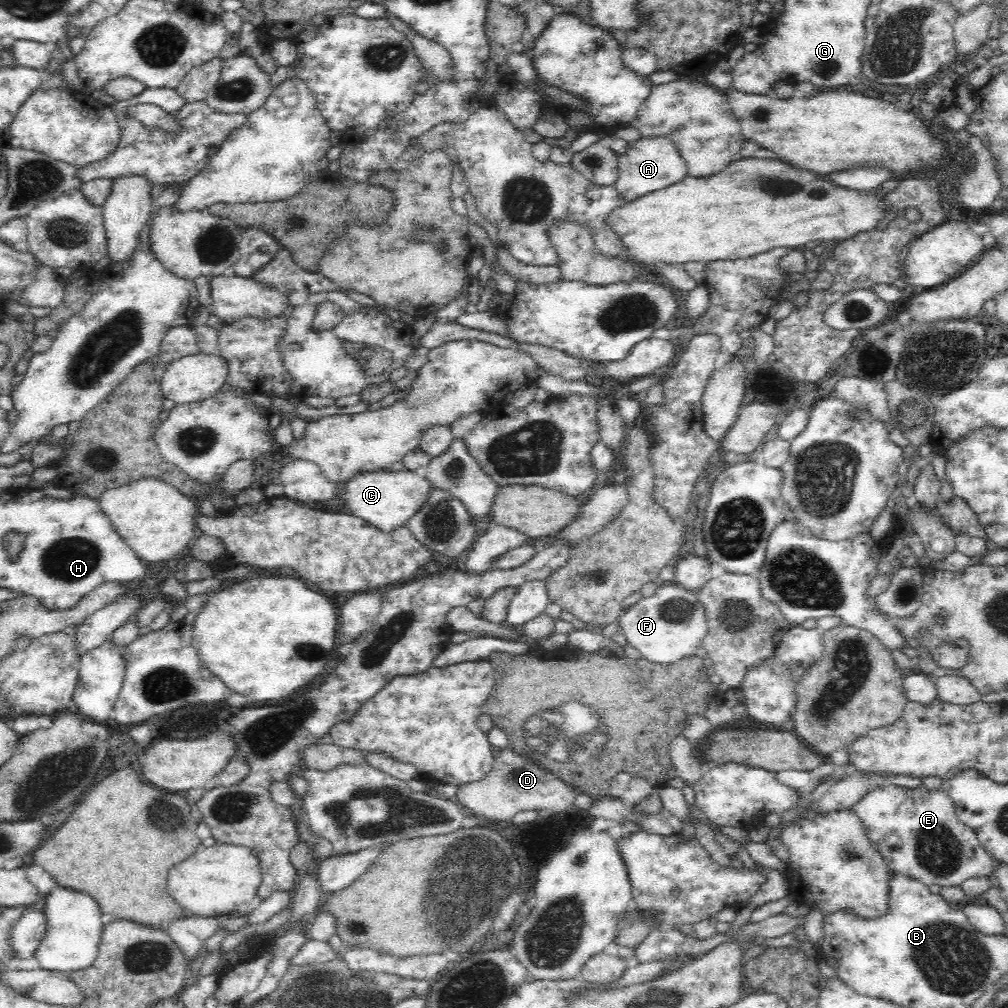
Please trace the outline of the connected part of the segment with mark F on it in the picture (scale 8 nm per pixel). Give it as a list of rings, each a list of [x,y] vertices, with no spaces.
[[[674,582],[660,583],[654,596],[642,597],[637,603],[624,609],[617,622],[620,627],[618,632],[624,634],[627,644],[634,646],[642,658],[659,665],[669,665],[692,655],[692,652],[700,647],[700,642],[706,634],[706,613],[704,613],[702,603],[694,593],[682,589]]]

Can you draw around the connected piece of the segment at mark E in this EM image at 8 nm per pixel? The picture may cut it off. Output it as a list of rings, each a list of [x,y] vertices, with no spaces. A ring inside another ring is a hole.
[[[889,783],[870,790],[852,807],[856,816],[862,821],[862,826],[872,845],[878,849],[878,853],[884,857],[889,872],[895,876],[912,878],[926,887],[938,885],[944,887],[960,887],[965,880],[972,878],[993,878],[996,867],[995,860],[986,852],[974,835],[974,831],[967,827],[955,813],[953,800],[947,792],[941,788],[930,791],[921,786],[915,789]],[[896,834],[900,836],[901,848],[892,850],[886,845],[884,838]]]

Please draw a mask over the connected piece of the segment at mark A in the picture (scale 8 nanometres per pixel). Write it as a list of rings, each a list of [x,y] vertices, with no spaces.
[[[666,137],[644,138],[632,142],[624,154],[619,155],[618,178],[614,188],[625,203],[633,202],[645,194],[662,190],[686,178],[687,166],[674,142]]]

